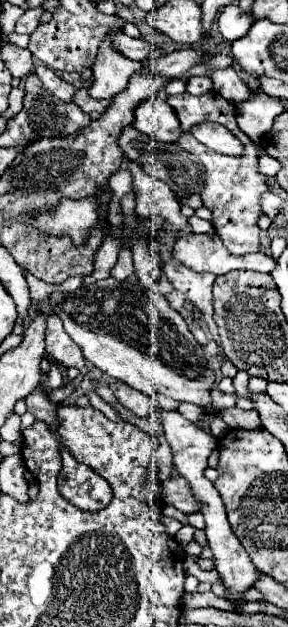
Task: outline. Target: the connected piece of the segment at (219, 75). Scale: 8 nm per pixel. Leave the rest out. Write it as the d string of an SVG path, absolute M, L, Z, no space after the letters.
M225 68L225 70L215 70L211 74L213 80L213 88L229 102L233 102L235 106L241 104L243 100L247 100L251 96L251 90L243 84L243 80L237 76L237 72L233 68Z

